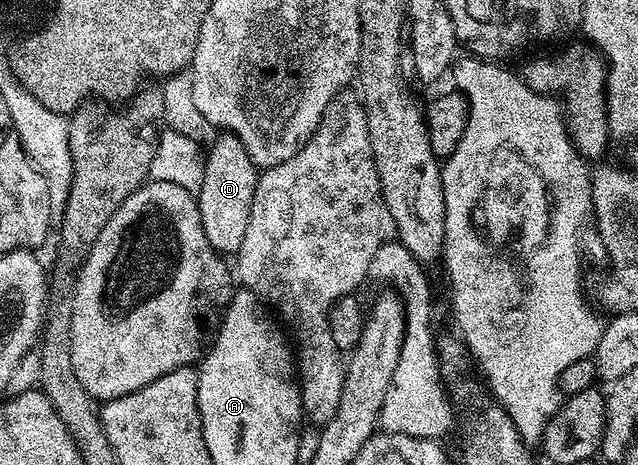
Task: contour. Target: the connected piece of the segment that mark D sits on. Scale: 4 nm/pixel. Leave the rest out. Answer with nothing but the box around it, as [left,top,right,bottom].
[197,135,260,257]

